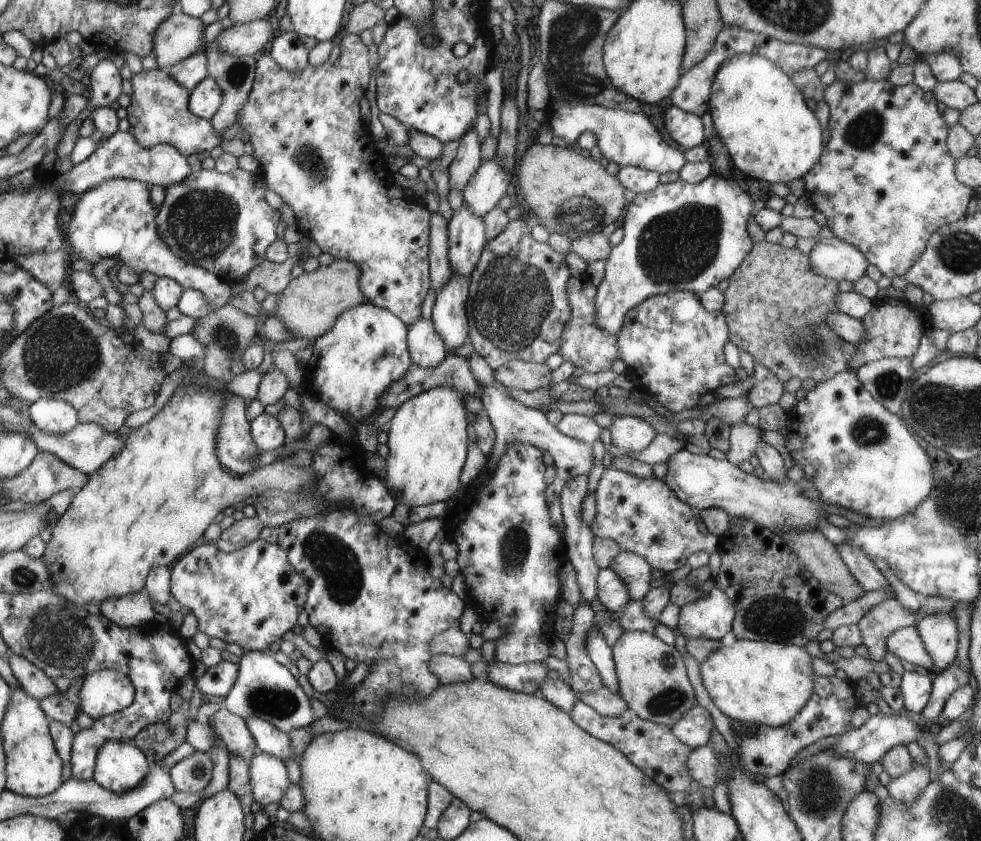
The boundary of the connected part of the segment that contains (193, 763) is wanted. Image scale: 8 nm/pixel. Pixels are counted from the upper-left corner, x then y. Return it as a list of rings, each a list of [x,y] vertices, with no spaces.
[[[196,751],[193,756],[184,758],[181,762],[178,762],[173,768],[171,768],[171,780],[175,791],[196,793],[201,792],[212,779],[213,774],[213,761],[210,759],[208,752]]]

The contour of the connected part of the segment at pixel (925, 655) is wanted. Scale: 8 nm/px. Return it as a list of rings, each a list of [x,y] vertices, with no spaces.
[[[915,627],[896,629],[887,637],[885,643],[887,652],[902,660],[916,665],[919,670],[933,674],[934,664],[930,654],[923,646],[919,632]]]

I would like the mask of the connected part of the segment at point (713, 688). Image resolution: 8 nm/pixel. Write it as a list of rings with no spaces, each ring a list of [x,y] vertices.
[[[736,640],[700,663],[704,688],[728,718],[754,727],[781,728],[792,723],[815,692],[812,656],[806,648],[783,643]]]

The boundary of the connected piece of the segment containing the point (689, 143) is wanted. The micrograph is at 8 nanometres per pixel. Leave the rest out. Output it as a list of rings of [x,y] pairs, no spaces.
[[[672,107],[663,116],[669,137],[681,148],[692,149],[706,143],[704,126],[700,116],[683,112],[682,109]]]

